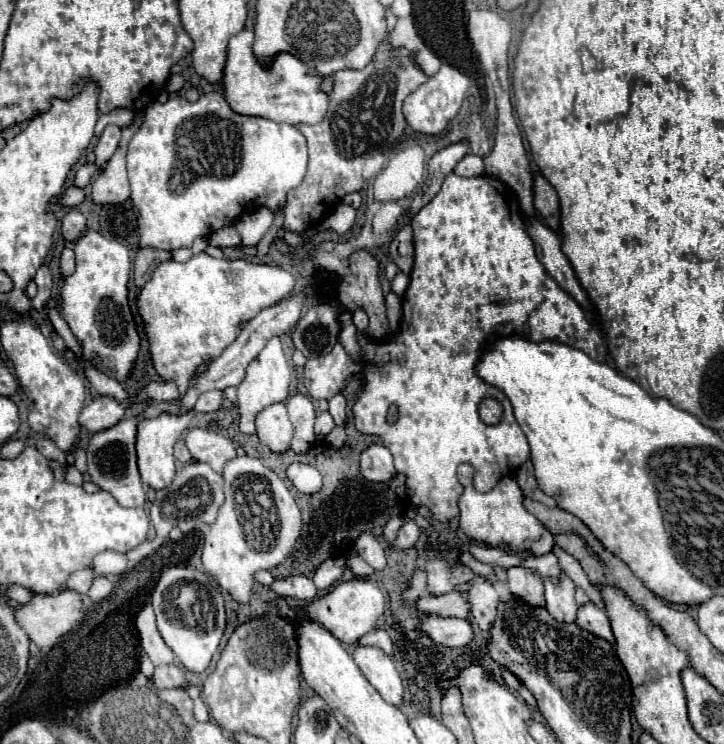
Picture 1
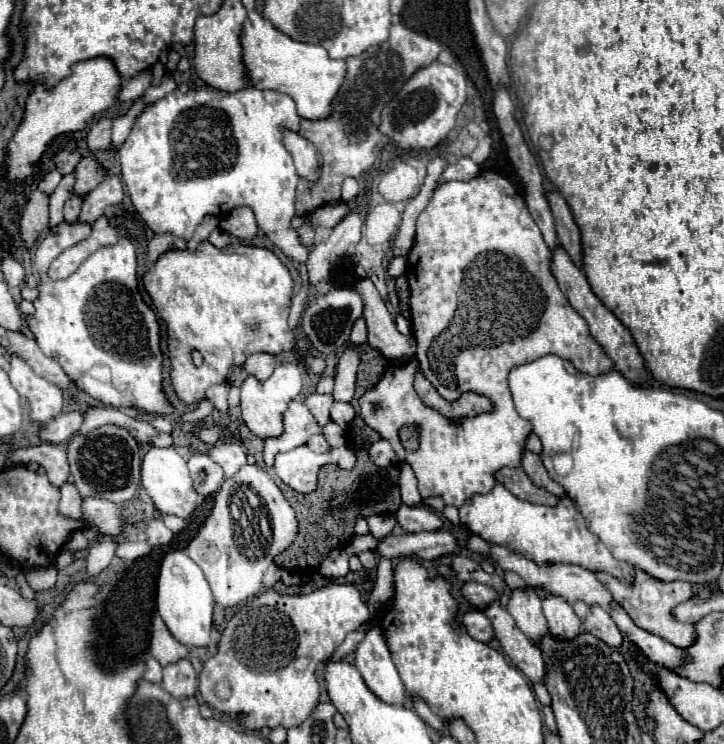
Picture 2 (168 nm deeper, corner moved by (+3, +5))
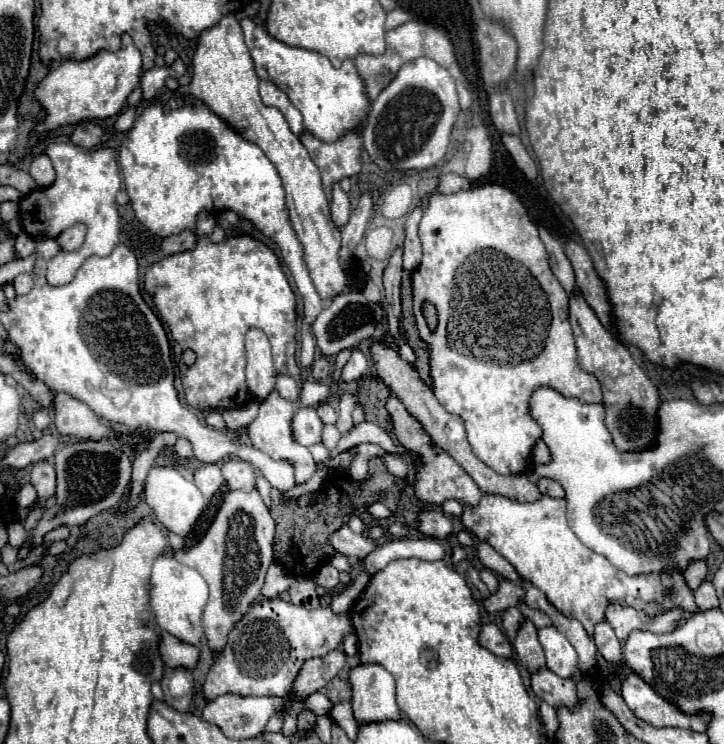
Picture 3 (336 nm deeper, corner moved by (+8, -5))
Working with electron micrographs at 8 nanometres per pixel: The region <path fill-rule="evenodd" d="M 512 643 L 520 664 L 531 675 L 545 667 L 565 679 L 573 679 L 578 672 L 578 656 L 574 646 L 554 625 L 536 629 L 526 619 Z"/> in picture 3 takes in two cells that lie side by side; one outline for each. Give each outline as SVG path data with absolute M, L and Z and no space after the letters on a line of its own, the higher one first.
M526 619L518 629L513 651L516 652L520 664L526 668L529 674L534 674L547 667L544 650L538 641L537 629Z
M554 625L537 629L537 636L544 650L547 670L560 678L573 679L578 672L578 656L566 636Z

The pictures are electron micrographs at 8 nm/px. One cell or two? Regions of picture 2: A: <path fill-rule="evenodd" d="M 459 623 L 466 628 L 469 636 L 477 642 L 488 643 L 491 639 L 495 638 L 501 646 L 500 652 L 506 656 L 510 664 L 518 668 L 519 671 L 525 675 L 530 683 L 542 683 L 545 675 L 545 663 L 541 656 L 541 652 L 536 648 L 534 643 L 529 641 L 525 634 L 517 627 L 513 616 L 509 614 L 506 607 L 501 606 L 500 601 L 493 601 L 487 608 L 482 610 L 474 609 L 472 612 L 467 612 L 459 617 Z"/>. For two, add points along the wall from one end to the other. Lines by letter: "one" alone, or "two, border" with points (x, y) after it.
A: two, border (482, 610), (482, 613), (491, 624), (493, 637)

